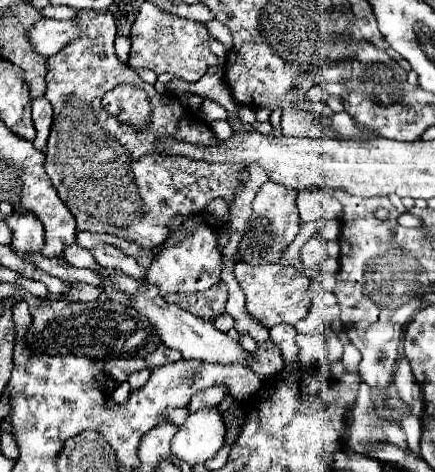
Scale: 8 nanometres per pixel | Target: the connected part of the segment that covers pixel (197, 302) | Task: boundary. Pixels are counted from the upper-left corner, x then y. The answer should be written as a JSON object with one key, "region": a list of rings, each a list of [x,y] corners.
{"region":[[[221,281],[203,293],[169,293],[165,301],[179,305],[205,321],[215,321],[221,313],[225,313],[227,287]]]}

